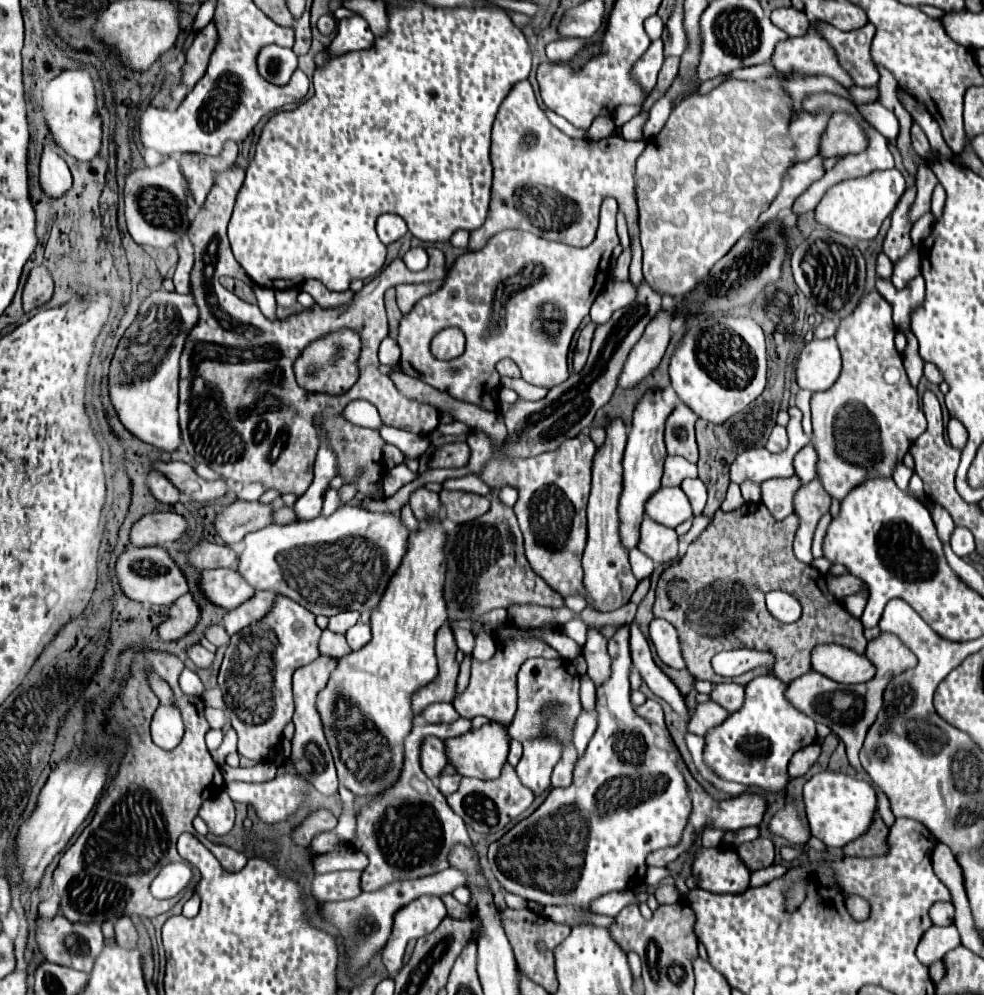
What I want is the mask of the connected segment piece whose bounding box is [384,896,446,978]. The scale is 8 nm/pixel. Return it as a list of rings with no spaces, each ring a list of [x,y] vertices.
[[[420,896],[396,912],[394,930],[384,946],[384,966],[390,978],[396,978],[404,966],[404,950],[408,940],[420,934],[430,934],[438,928],[444,916],[446,906],[436,896]]]

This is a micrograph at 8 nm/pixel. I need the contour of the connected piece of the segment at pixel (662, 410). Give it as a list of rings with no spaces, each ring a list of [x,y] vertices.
[[[650,390],[644,394],[644,398],[638,402],[634,410],[632,428],[628,432],[628,444],[624,450],[624,490],[618,504],[618,516],[620,516],[620,542],[626,550],[632,550],[638,546],[640,538],[640,522],[646,514],[646,502],[652,494],[660,488],[662,478],[662,466],[666,460],[666,448],[664,448],[664,422],[668,414],[672,412],[670,406],[664,404],[662,394],[658,390]]]

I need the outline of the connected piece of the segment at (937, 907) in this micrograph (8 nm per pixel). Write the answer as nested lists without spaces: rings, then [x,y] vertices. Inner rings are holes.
[[[938,902],[930,908],[930,918],[938,926],[950,926],[954,924],[954,906],[948,902]]]

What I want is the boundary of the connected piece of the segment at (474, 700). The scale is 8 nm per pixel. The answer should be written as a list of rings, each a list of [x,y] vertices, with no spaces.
[[[522,632],[514,634],[508,640],[500,640],[496,636],[496,654],[486,660],[480,662],[476,658],[472,658],[472,676],[470,676],[470,684],[468,688],[452,702],[454,708],[458,710],[458,714],[462,718],[472,720],[474,716],[486,716],[492,722],[502,724],[504,728],[510,726],[514,712],[516,712],[516,674],[520,670],[520,666],[532,658],[532,656],[542,656],[542,658],[560,658],[560,654],[546,646],[546,642],[542,642],[542,638],[538,636],[526,636]]]

